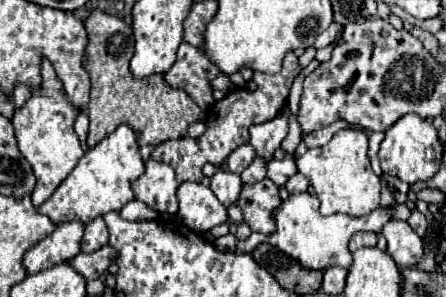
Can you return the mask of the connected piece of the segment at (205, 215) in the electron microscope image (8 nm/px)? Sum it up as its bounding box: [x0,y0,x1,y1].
[177,183,227,233]

